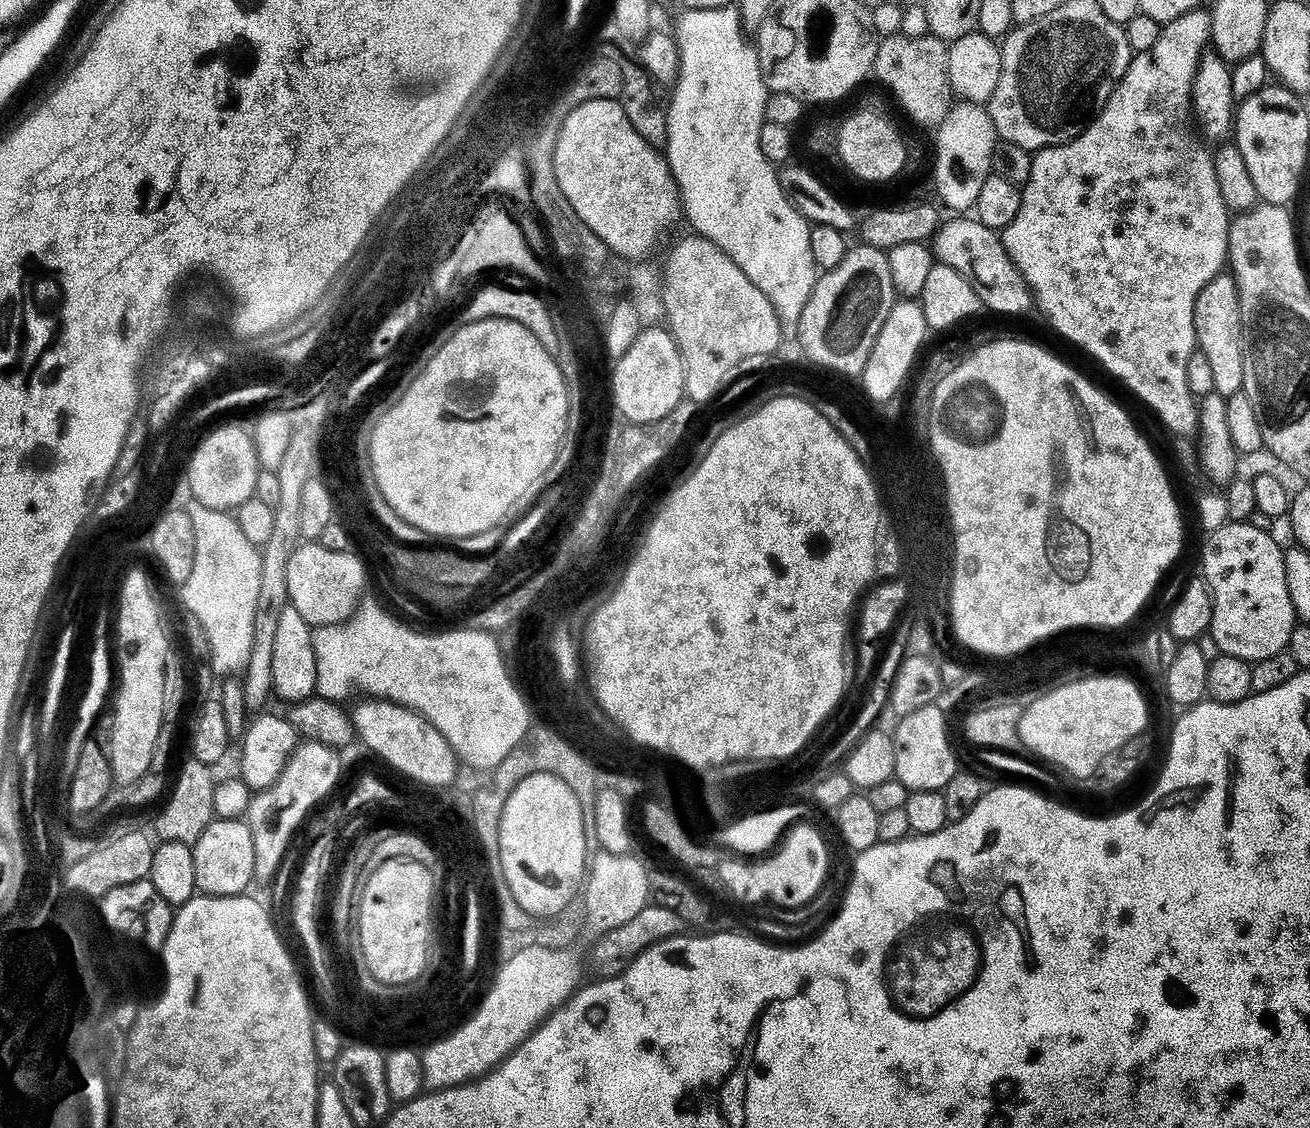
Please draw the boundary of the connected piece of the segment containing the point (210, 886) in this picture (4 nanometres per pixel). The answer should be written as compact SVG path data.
M239 819L214 820L193 847L195 889L207 896L245 895L255 870L255 842L249 824Z

